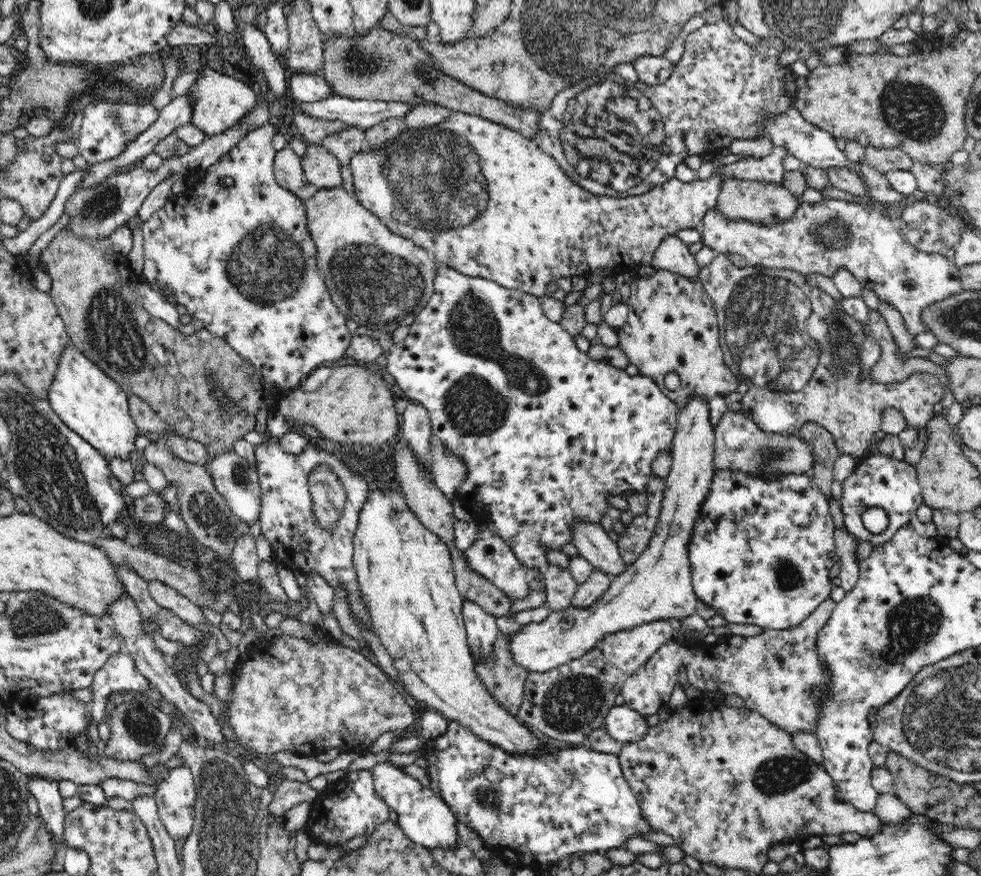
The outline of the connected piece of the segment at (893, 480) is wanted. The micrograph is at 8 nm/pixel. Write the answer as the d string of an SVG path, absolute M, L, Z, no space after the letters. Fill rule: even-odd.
M878 453L866 454L860 458L856 470L843 480L843 496L840 500L846 532L852 534L857 542L870 542L872 548L890 541L894 534L915 519L917 509L924 503L922 488L916 476L916 469L902 459L896 460ZM876 506L884 509L890 519L890 526L884 534L871 534L864 528L861 517L866 508Z

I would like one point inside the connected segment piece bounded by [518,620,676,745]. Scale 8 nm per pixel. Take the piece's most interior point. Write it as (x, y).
(567, 703)

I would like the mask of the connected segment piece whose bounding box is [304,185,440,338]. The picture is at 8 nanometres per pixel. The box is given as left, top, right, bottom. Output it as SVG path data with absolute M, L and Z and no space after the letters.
M340 185L317 189L310 198L304 200L308 217L307 225L309 226L309 231L317 248L317 264L320 266L319 270L322 272L323 279L328 286L334 304L348 318L354 320L354 322L350 322L350 334L355 335L358 328L370 328L370 330L376 330L376 332L380 330L380 332L384 332L384 334L388 334L392 338L392 332L398 330L398 327L410 326L414 322L414 319L426 306L429 298L434 295L434 290L436 290L434 289L434 284L436 284L435 276L437 275L437 270L440 268L440 265L438 265L440 262L436 261L427 250L416 246L411 240L394 234L377 215L372 214L358 199L353 198L354 196Z

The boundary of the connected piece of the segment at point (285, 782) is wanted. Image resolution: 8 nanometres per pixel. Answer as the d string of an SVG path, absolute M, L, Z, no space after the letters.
M283 778L280 785L272 793L271 803L268 805L268 812L275 817L283 817L284 813L297 806L302 801L313 804L319 797L319 791L308 784L297 780Z

